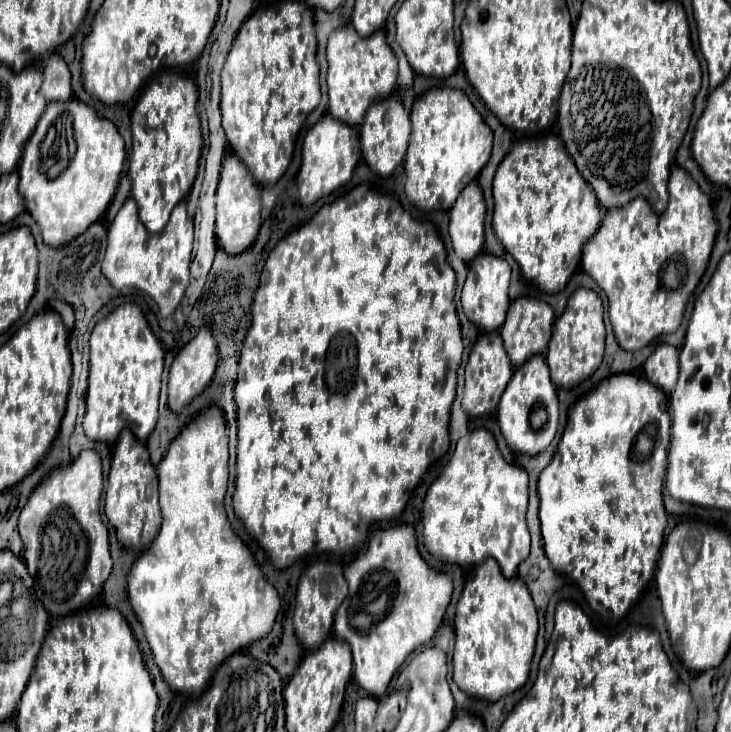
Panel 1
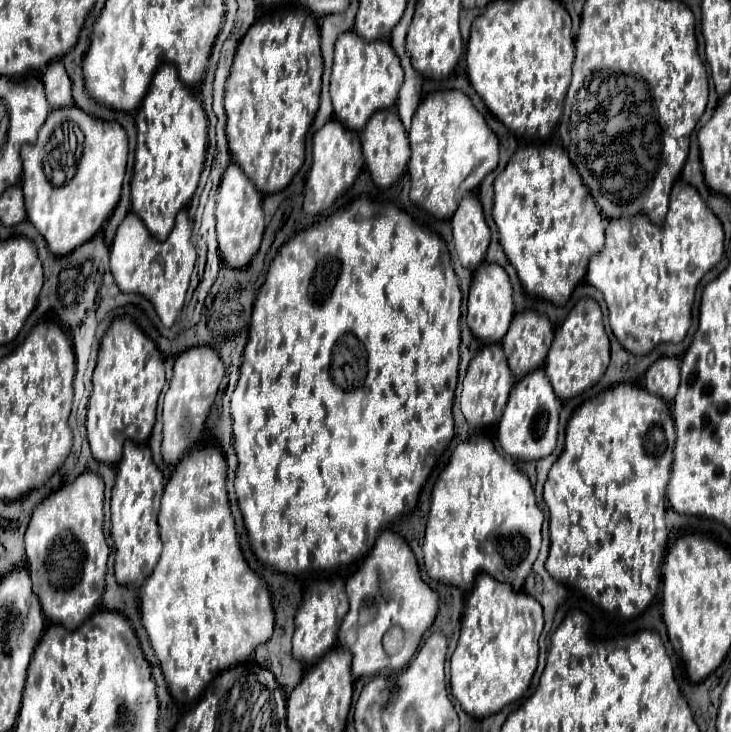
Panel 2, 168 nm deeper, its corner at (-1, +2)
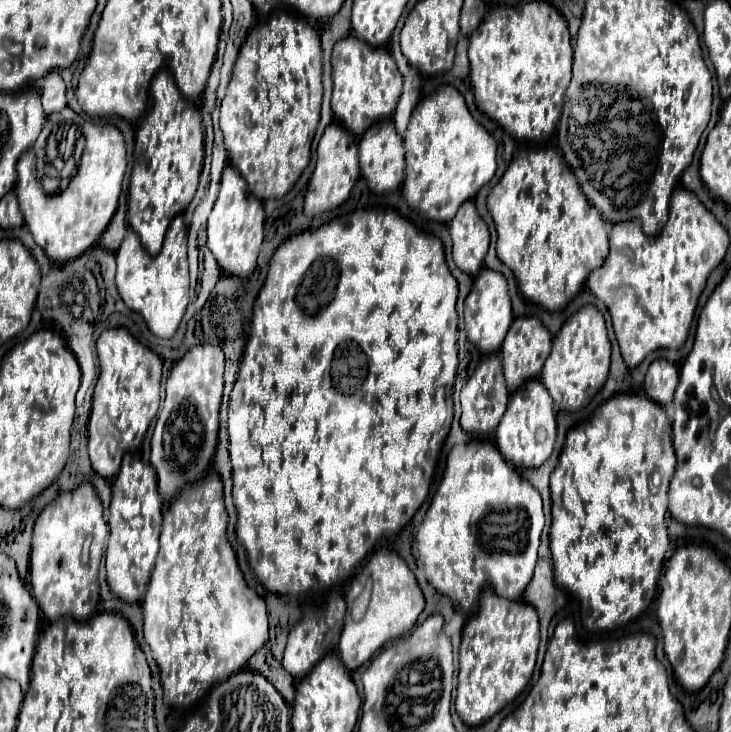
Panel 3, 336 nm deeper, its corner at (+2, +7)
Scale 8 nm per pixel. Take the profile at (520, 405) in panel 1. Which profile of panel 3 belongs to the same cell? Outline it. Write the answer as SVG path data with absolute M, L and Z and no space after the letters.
M528 381L520 391L512 393L508 411L496 429L496 447L514 467L540 467L550 457L556 441L556 413L552 397L540 381Z

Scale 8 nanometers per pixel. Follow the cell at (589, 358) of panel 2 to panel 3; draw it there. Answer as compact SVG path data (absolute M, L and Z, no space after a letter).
M594 305L572 315L552 341L552 353L544 363L540 381L548 387L556 411L578 411L604 387L610 369L610 339L602 313Z

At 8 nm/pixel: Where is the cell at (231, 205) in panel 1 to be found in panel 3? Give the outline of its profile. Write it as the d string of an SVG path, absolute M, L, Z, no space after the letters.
M226 167L220 183L216 205L208 219L208 249L216 257L218 265L226 275L246 279L256 269L260 245L264 241L264 209L262 203L248 191L244 177L234 169Z

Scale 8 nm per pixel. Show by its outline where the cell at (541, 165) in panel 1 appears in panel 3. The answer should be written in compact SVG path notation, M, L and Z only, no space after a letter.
M526 149L520 151L500 183L488 195L488 209L496 223L498 259L508 265L518 281L522 295L548 311L562 311L584 287L586 277L592 269L602 267L608 255L608 231L602 215L588 203L586 195L580 191L576 177L568 171L568 163L556 149Z

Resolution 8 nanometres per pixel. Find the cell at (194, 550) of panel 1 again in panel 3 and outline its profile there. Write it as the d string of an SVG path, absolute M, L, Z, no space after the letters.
M216 473L206 475L196 487L190 487L164 511L160 533L160 551L156 567L144 595L144 639L160 667L164 703L170 707L190 707L198 703L214 685L244 669L248 659L268 641L266 603L252 591L238 567L236 555L226 541L228 513L222 497L222 481Z

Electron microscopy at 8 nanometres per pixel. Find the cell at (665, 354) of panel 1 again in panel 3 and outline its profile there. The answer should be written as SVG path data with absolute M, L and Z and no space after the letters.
M656 359L656 361L652 361L652 365L646 373L644 391L654 403L666 405L674 397L678 377L680 377L678 367L674 363L670 363L666 359Z

